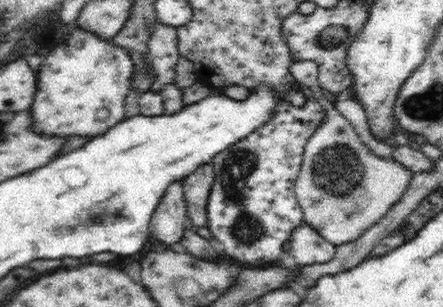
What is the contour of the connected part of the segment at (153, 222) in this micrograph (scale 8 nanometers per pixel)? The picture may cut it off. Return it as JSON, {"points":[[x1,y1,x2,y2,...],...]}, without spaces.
{"points":[[173,182,164,192,150,220,150,238,173,246,189,228,182,184]]}

